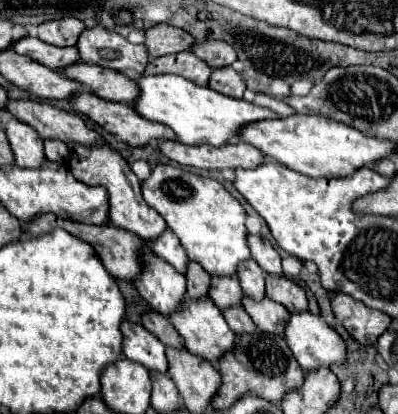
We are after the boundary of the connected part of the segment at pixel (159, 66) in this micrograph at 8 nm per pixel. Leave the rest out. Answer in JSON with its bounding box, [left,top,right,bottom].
[145,51,211,85]

